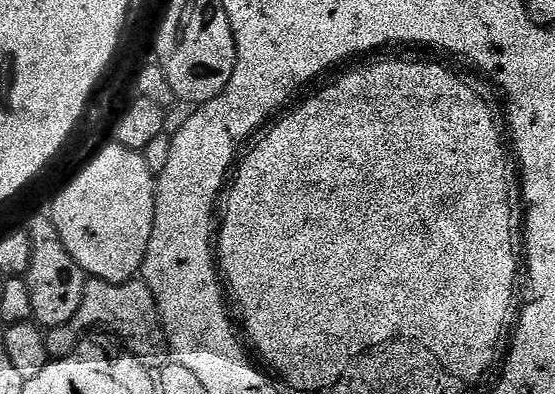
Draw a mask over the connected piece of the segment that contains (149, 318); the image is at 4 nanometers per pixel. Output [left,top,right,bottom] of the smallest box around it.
[45,278,167,368]

